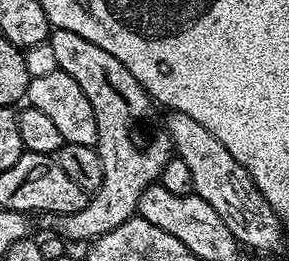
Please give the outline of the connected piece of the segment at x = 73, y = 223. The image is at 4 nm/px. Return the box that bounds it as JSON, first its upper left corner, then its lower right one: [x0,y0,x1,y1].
[35,28,174,242]

